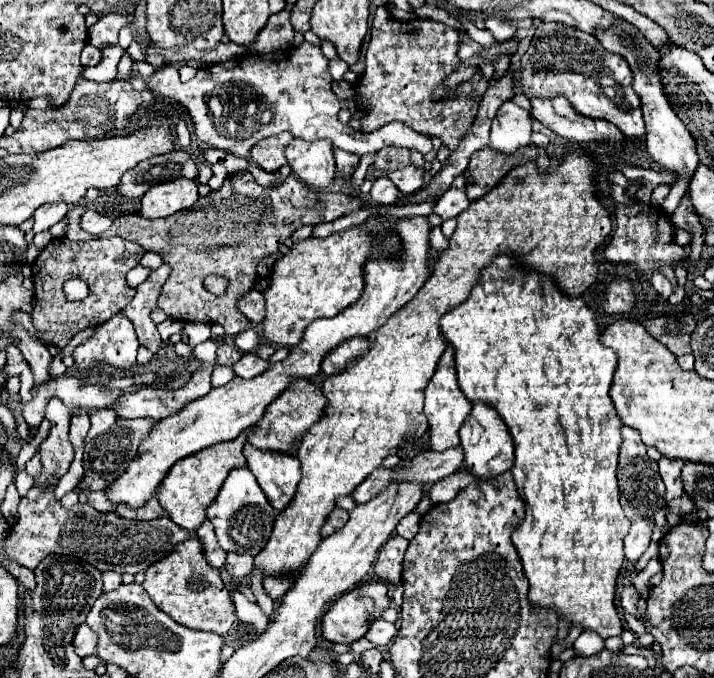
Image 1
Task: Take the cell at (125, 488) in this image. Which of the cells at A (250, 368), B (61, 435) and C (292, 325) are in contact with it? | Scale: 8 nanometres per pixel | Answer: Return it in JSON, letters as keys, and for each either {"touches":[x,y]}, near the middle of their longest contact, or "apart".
{"A":{"touches":[254,376]},"B":"apart","C":{"touches":[339,311]}}

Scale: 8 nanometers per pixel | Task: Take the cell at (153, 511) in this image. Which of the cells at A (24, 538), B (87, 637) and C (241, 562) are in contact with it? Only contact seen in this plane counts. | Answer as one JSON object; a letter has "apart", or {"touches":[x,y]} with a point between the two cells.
{"A":{"touches":[138,520]},"B":"apart","C":"apart"}

